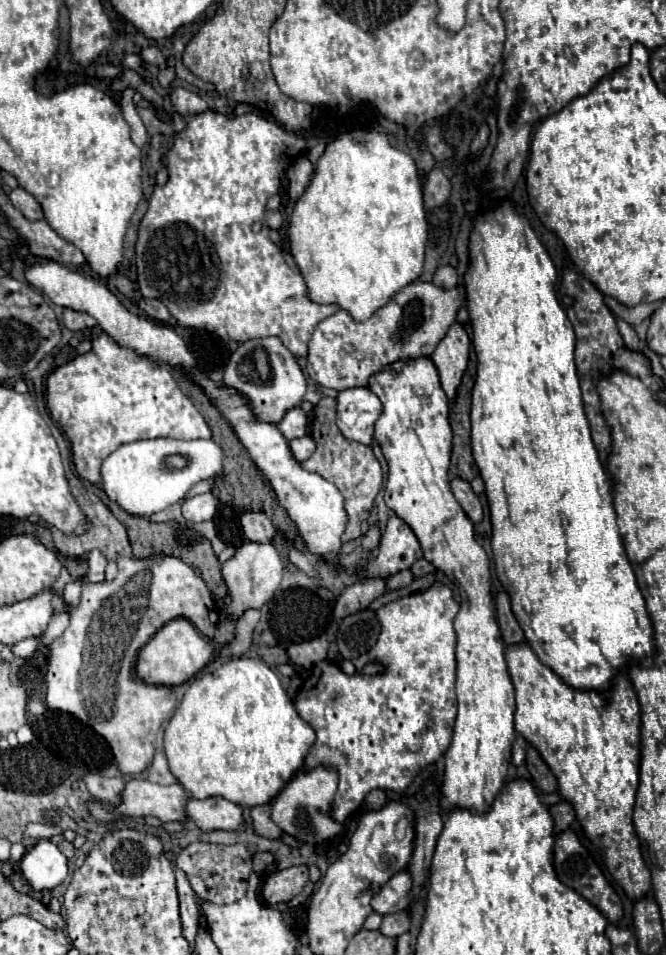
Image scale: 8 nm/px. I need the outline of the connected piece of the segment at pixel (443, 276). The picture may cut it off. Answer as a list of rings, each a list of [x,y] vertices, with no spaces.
[[[440,266],[434,274],[434,284],[450,290],[450,288],[456,288],[460,284],[460,276],[452,266]]]

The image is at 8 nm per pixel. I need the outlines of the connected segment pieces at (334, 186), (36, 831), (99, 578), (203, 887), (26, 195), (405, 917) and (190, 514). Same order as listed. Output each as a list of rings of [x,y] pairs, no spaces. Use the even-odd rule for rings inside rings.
[[[356,128],[338,134],[326,144],[324,154],[314,164],[314,176],[298,198],[290,216],[290,252],[308,282],[308,294],[320,304],[338,304],[358,322],[368,320],[392,294],[414,282],[424,264],[428,242],[428,222],[422,206],[422,184],[414,158],[390,144],[384,132]]]
[[[28,824],[26,830],[24,830],[24,836],[30,836],[30,838],[52,838],[56,834],[64,834],[64,830],[60,826],[44,826],[44,824]]]
[[[92,550],[88,554],[88,574],[86,574],[86,578],[90,582],[104,582],[104,568],[106,568],[106,558],[98,550]]]
[[[194,842],[180,852],[180,856],[176,858],[176,868],[186,872],[192,890],[196,892],[198,898],[214,904],[232,904],[240,900],[246,892],[246,880],[252,872],[252,856],[242,844],[222,846],[222,844]]]
[[[14,188],[12,192],[10,192],[10,202],[12,202],[12,206],[16,208],[16,210],[20,210],[28,220],[40,220],[42,218],[42,208],[40,208],[40,204],[36,202],[36,198],[30,194],[30,192],[26,192],[24,188]]]
[[[406,910],[384,916],[384,920],[380,924],[380,932],[388,938],[398,938],[400,934],[408,932],[408,928],[410,928],[410,914]]]
[[[212,492],[198,494],[192,498],[186,498],[182,504],[182,516],[190,522],[206,522],[213,520],[219,510],[219,501]]]

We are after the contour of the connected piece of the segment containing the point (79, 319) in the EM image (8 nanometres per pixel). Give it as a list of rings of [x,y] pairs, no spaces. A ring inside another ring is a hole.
[[[64,310],[64,324],[68,330],[78,332],[78,330],[86,330],[86,328],[94,328],[96,320],[84,312],[76,312],[76,310]]]

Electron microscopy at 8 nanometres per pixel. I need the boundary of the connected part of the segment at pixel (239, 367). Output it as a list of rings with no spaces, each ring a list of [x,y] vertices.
[[[262,338],[242,342],[230,356],[224,370],[224,384],[240,390],[250,398],[254,412],[264,422],[278,422],[292,406],[298,406],[306,392],[304,374],[296,358],[278,338]]]

